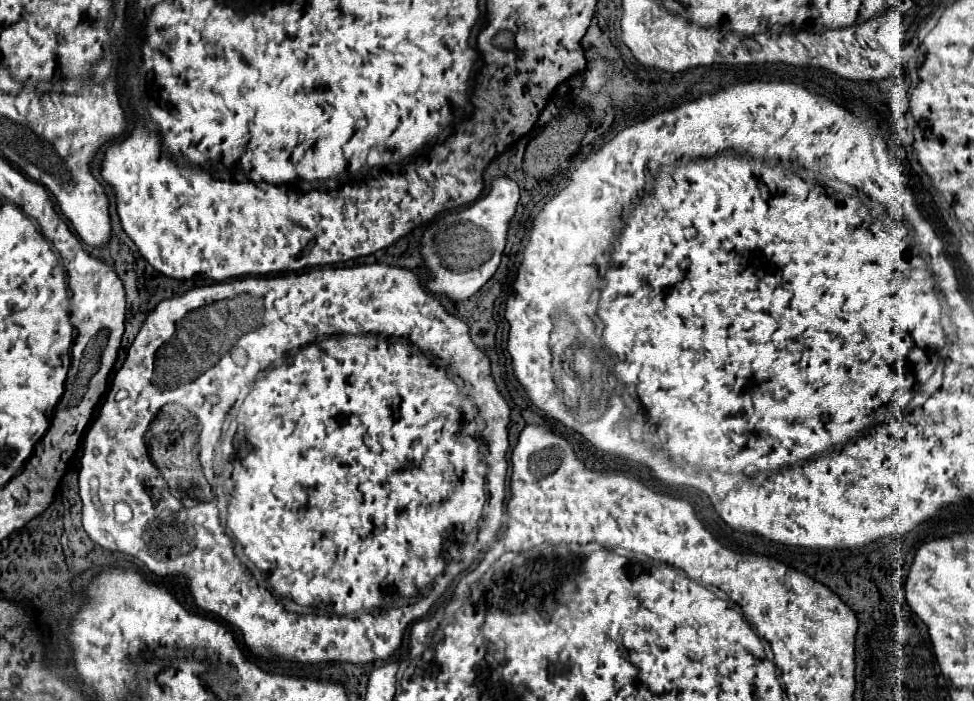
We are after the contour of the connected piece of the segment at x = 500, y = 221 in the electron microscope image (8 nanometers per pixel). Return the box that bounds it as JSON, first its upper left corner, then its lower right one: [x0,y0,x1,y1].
[422,178,518,300]

